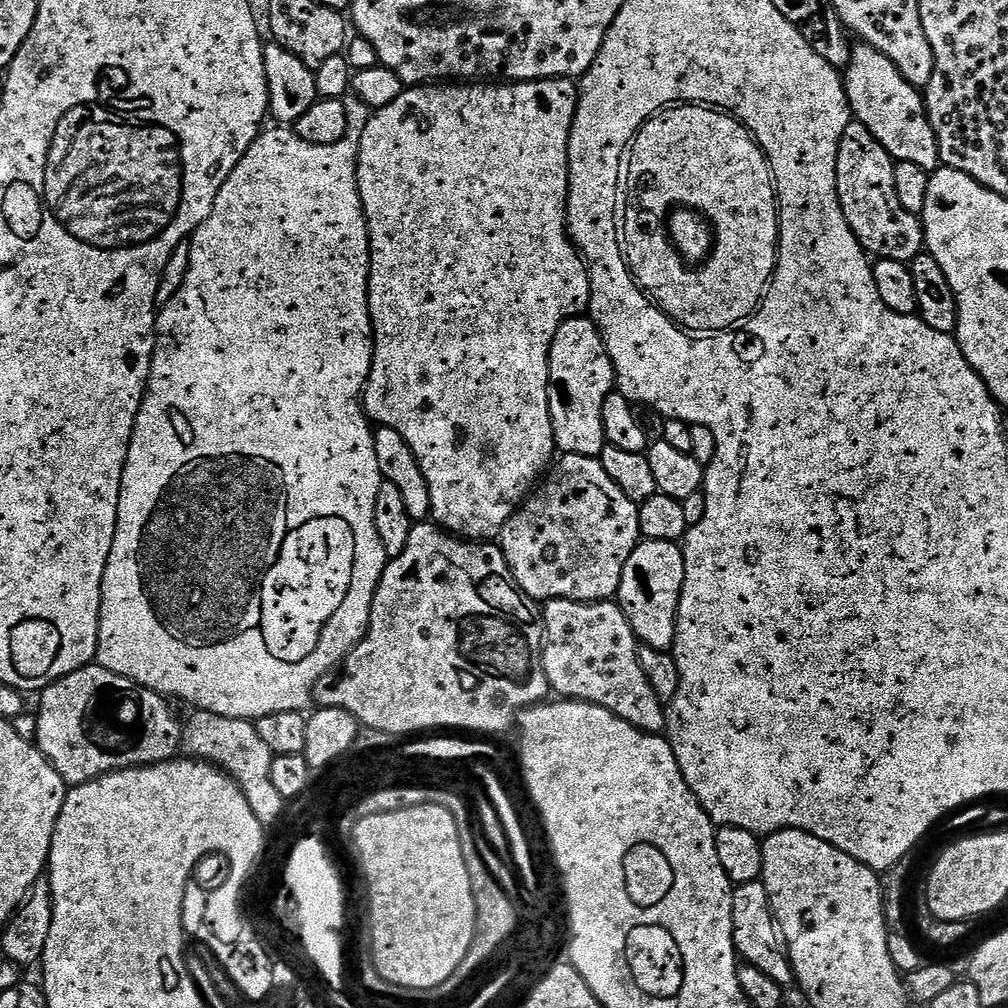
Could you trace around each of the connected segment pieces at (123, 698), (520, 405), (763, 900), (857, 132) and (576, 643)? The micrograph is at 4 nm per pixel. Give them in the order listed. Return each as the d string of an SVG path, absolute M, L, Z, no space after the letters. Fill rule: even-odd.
M95 662L55 680L39 693L38 699L40 709L36 708L34 712L37 718L34 743L69 786L85 784L122 768L145 768L147 764L161 764L180 752L182 720L176 717L175 710L168 705L171 703L160 693L101 668Z
M568 78L412 86L394 98L390 106L375 109L362 134L357 188L368 221L372 257L368 298L375 336L372 369L363 391L363 408L373 425L393 428L406 438L430 486L431 519L439 527L473 542L488 542L499 537L506 521L553 463L552 452L557 451L548 405L548 355L558 326L562 326L564 320L587 313L592 293L585 257L568 235L568 139L576 117L577 95L577 85Z
M763 879L735 885L732 889L732 937L736 955L743 963L754 966L781 986L791 985L792 963L782 951L782 937L772 914L772 901L766 894Z
M859 122L846 126L838 146L836 167L838 198L846 222L869 257L908 264L925 251L924 226L920 216L910 214L902 202L898 202L898 190L894 190L895 169L892 155L866 126Z
M550 600L543 605L544 669L548 687L557 697L565 700L585 700L597 704L610 714L630 722L643 732L660 734L666 728L666 708L654 694L646 674L642 674L642 662L638 662L638 641L626 614L619 603L612 600L595 600L593 604L577 600Z

